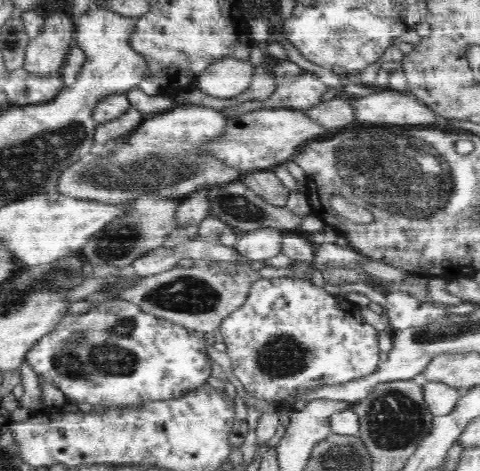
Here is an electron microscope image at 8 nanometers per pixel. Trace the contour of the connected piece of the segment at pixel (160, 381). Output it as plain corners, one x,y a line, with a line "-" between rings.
121,296
115,298
110,302
100,303
93,307
86,314
71,314
65,316
63,320
59,320
57,328
53,329
53,332
45,334
38,341
37,344
29,349
24,360
27,360
27,365
33,369
44,382
48,382
53,386
59,388
64,393
68,402
76,402
77,407
103,409
107,407
124,407
131,405
138,405
141,403
149,404
157,401
164,401
175,398
179,395
184,395
186,392
207,384
207,379
211,377
212,363
213,361
207,355
206,350
208,344
204,339
205,332
199,330
187,329
184,326
173,323
171,320
165,320
159,316
153,316
152,314
145,313
137,307
137,305
123,301

